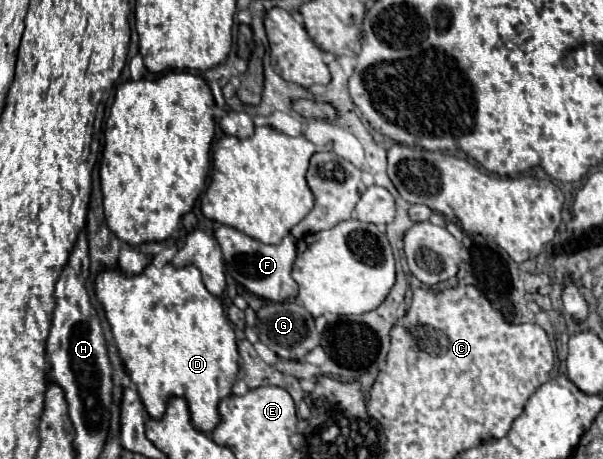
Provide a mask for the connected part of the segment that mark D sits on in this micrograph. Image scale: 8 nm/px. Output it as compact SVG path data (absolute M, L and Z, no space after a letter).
M148 263L142 273L128 275L120 267L106 267L102 275L96 275L94 289L112 327L124 367L130 381L136 385L148 415L160 419L164 415L166 401L172 395L184 397L190 407L192 425L202 433L210 433L220 421L218 403L230 395L230 387L236 379L238 349L232 323L226 317L220 301L204 287L200 271L194 265L174 267L172 263L166 263L164 267L156 267L154 263Z

